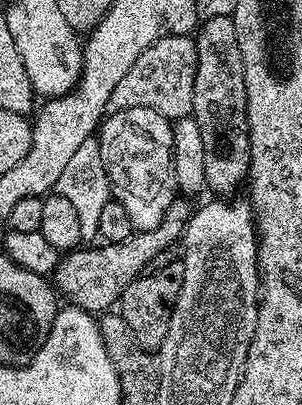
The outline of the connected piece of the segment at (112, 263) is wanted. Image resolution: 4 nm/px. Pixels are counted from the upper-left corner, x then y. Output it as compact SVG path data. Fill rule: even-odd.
M177 198L165 210L165 218L153 230L136 232L125 242L116 244L100 243L95 246L80 246L68 251L60 259L53 273L53 284L58 295L76 308L84 308L92 314L102 314L118 305L125 286L150 269L153 258L164 252L170 244L176 243L187 231L187 223L191 220L193 204L190 199ZM64 296L64 297L63 297ZM67 299L67 300L65 300Z

